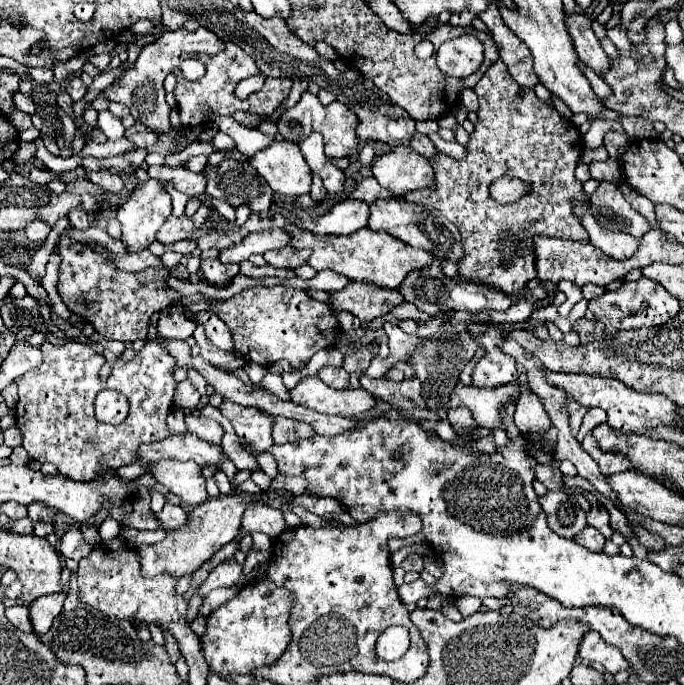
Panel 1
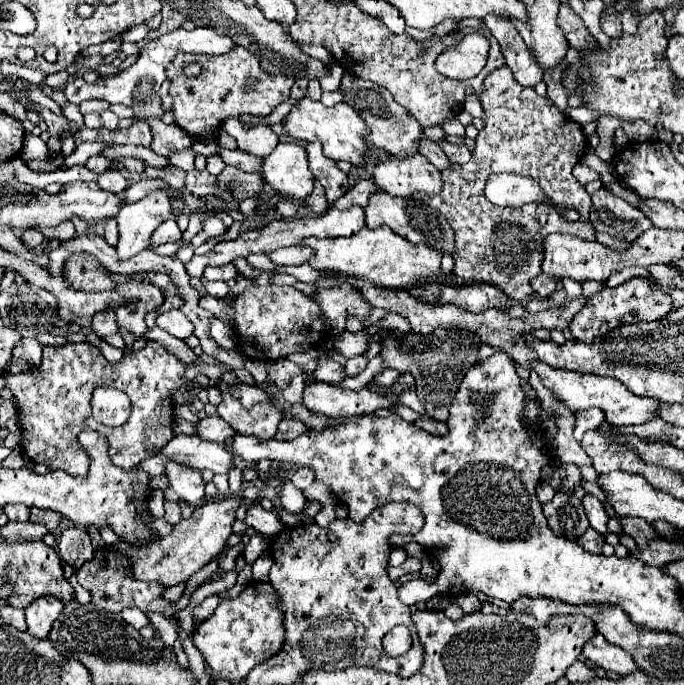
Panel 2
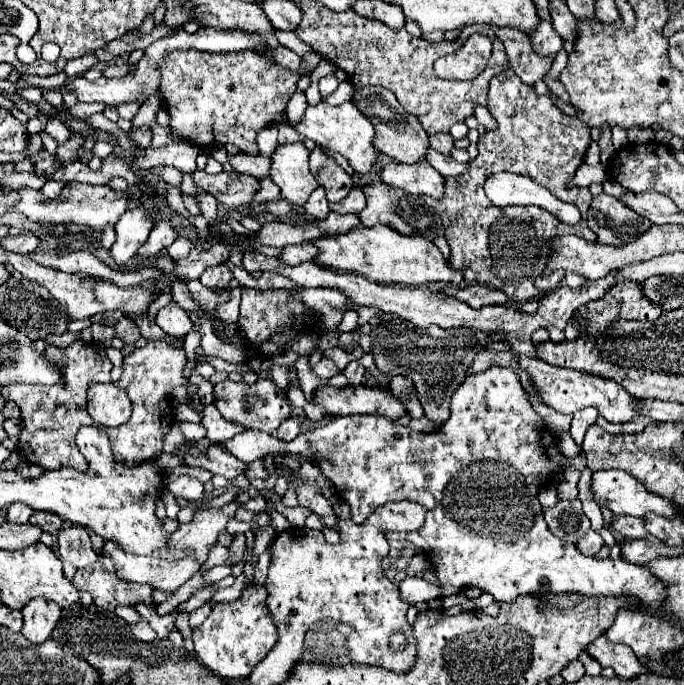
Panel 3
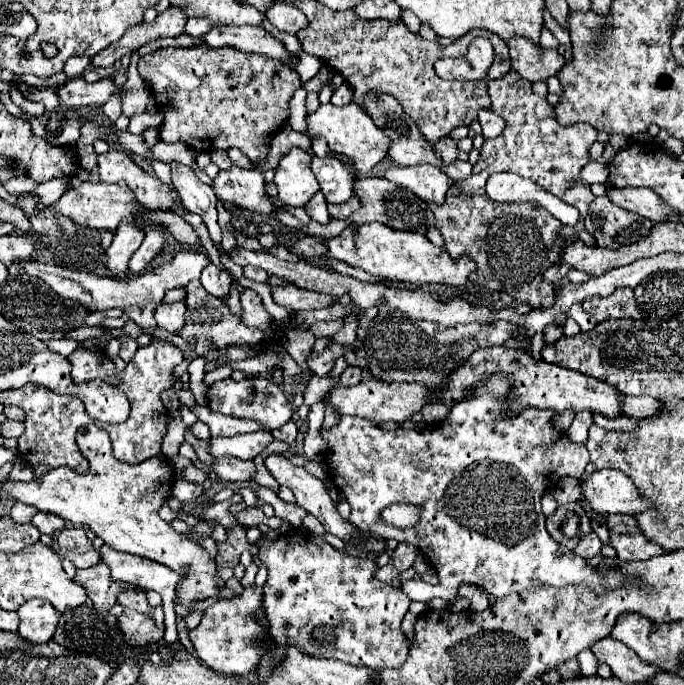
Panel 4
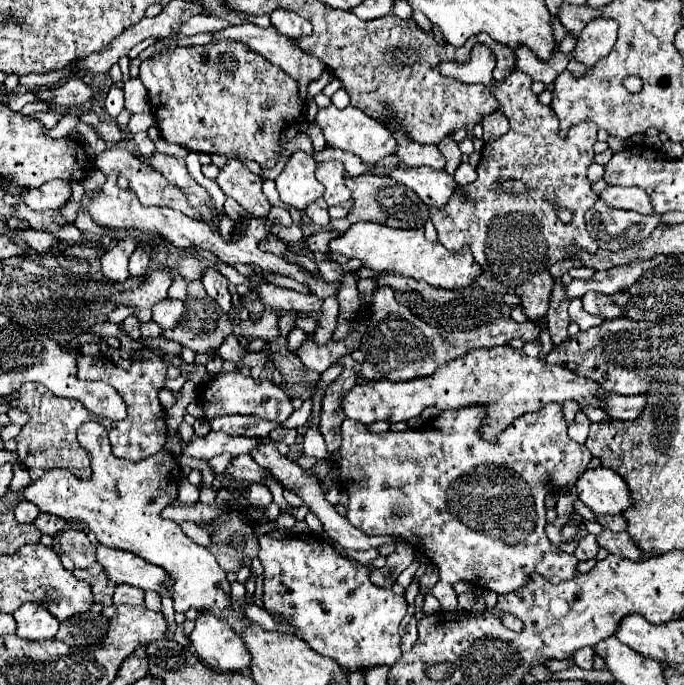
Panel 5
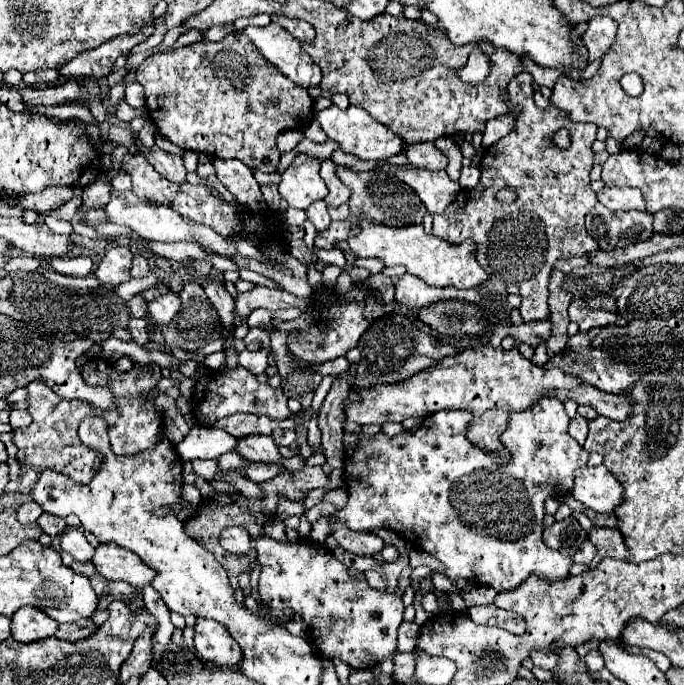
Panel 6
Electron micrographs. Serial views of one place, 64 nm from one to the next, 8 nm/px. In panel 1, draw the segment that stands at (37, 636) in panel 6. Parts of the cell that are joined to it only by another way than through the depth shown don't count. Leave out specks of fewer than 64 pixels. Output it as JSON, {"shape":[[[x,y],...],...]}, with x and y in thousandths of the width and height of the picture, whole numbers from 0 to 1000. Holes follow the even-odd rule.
{"shape":[[[82,864],[82,867],[70,867],[70,870],[58,870],[47,879],[44,885],[44,905],[50,914],[53,926],[64,926],[73,920],[79,902],[88,896],[91,882],[94,882],[96,867],[94,864]]]}

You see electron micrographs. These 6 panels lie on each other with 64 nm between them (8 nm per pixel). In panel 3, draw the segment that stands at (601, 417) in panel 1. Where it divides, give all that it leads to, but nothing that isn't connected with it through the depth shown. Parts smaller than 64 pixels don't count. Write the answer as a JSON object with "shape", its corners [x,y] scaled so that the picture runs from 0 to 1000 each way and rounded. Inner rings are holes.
{"shape":[[[857,596],[857,599],[848,599],[839,604],[839,613],[836,613],[836,625],[833,625],[833,634],[836,639],[851,648],[851,639],[854,639],[854,631],[871,619],[874,613],[874,599],[871,596]]]}

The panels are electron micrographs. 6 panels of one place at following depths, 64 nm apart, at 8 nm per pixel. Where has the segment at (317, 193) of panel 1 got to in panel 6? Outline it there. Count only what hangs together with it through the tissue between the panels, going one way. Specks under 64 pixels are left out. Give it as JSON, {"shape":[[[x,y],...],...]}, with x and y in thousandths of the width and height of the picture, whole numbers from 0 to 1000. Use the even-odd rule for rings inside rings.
{"shape":[[[468,292],[468,295],[459,295],[450,307],[450,321],[462,330],[462,336],[477,336],[482,330],[482,312],[480,312],[480,304],[477,304],[477,295]]]}

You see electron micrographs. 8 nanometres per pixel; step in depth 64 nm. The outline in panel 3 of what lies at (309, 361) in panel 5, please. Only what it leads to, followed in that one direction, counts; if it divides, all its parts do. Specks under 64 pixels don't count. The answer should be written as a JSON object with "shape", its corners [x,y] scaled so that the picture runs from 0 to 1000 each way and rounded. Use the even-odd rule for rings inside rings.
{"shape":[[[471,523],[465,531],[459,531],[456,534],[456,543],[462,546],[462,549],[468,549],[468,552],[485,552],[485,549],[491,549],[497,540],[494,540],[494,534],[485,528],[485,526],[480,526],[480,523]]]}

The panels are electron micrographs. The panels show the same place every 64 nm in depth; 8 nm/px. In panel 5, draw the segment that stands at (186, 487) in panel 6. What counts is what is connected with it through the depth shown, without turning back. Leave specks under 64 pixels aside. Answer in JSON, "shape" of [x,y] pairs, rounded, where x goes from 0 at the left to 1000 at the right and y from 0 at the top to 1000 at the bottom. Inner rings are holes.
{"shape":[[[266,701],[260,707],[260,733],[263,736],[287,736],[289,733],[289,709],[281,709],[275,701]]]}

